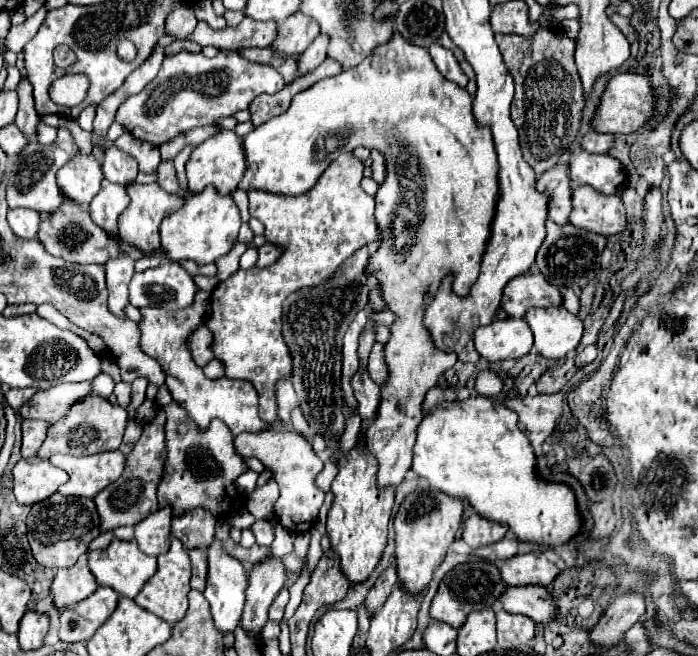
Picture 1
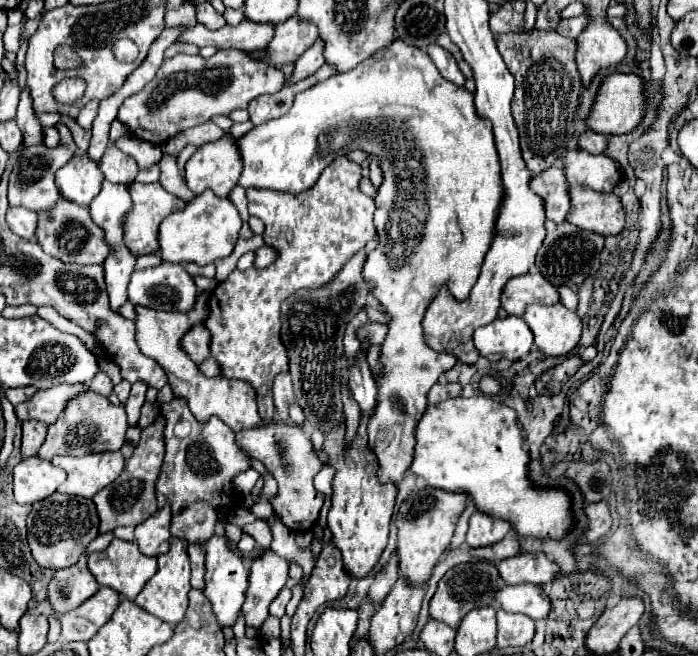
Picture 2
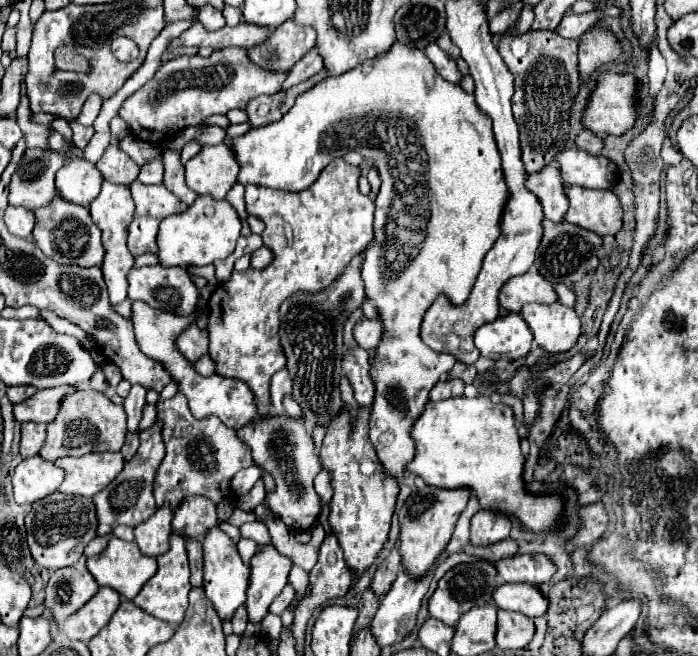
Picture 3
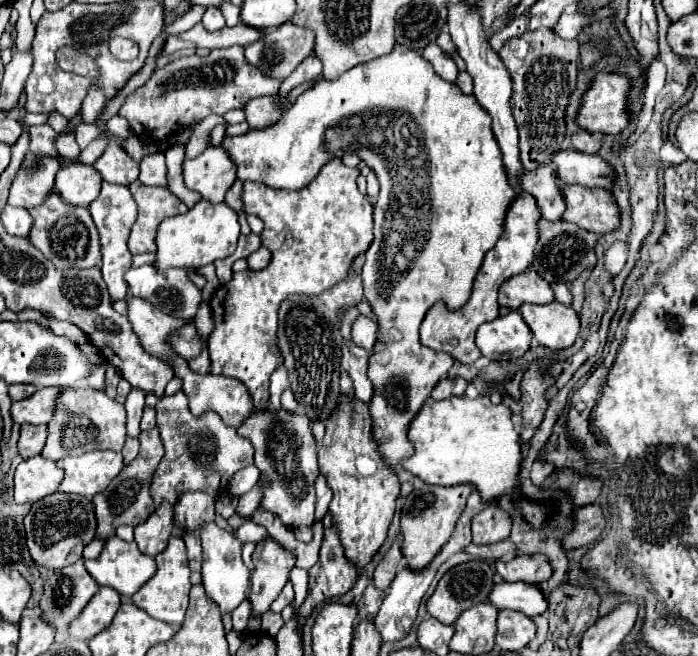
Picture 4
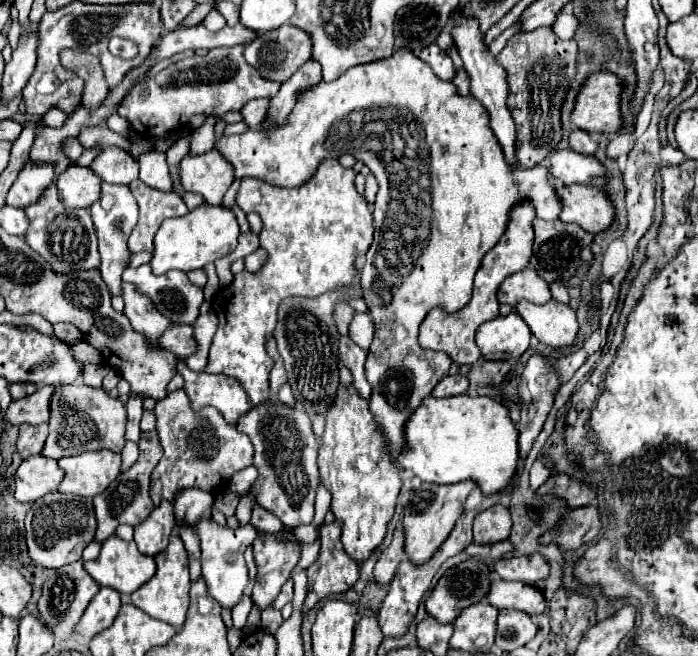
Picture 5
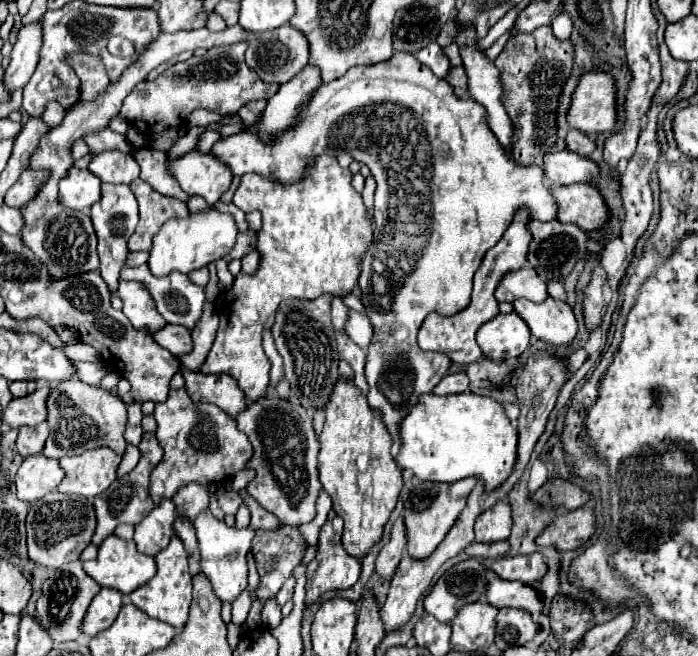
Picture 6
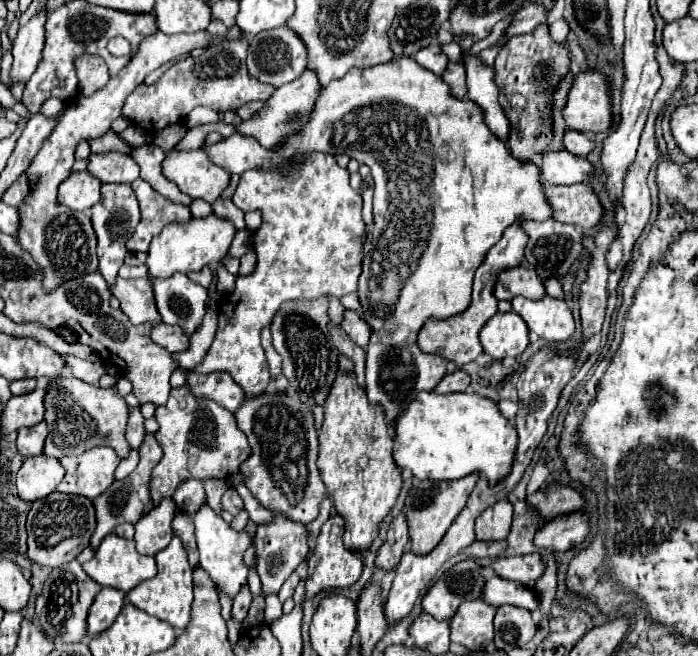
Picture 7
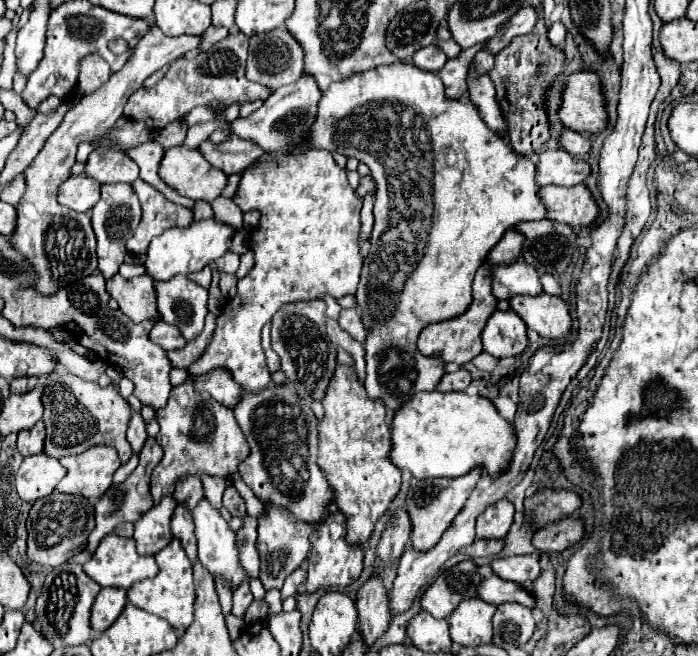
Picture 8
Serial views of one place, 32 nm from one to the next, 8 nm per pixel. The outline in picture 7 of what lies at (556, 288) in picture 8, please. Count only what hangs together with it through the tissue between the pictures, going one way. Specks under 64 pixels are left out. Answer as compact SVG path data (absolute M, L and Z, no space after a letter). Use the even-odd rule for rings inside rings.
M546 278L546 280L544 280L544 288L546 288L546 294L550 294L550 296L554 296L554 298L564 298L562 284L560 284L556 278Z

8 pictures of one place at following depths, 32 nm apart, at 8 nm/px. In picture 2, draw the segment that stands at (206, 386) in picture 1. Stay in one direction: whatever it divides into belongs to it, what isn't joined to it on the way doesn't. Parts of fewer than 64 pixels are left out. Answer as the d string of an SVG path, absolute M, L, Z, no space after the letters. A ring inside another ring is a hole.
M204 294L198 296L196 306L190 312L164 312L164 310L152 310L148 306L134 306L136 308L136 342L140 350L154 358L168 374L168 384L174 388L176 396L182 396L188 400L190 412L198 422L206 422L210 416L218 416L226 426L230 426L234 432L240 432L244 428L254 428L262 422L256 408L256 392L246 384L244 380L228 380L224 376L206 378L202 376L194 362L182 352L178 346L178 338L182 338L194 324L206 320L208 316L208 298Z

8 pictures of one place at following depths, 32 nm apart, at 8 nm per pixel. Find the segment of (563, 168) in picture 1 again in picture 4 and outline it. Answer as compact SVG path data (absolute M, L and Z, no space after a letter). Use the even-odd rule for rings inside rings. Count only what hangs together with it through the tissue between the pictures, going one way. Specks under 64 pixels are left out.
M540 166L532 172L520 174L520 186L524 192L534 196L540 216L544 220L560 220L560 214L564 212L566 204L560 194L560 188L556 186L556 174L552 166Z

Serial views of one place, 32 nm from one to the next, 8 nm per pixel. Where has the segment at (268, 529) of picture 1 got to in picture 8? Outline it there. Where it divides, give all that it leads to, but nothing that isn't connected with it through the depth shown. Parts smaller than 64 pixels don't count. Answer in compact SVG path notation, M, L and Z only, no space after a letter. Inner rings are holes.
M208 498L192 510L198 540L198 558L214 574L230 580L230 588L236 588L244 578L244 570L238 564L236 534L218 510L214 510Z

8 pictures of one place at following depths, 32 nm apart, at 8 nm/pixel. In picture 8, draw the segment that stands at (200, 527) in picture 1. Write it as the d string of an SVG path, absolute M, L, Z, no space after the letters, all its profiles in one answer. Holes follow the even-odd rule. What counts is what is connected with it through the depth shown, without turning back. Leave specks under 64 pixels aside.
M182 476L176 482L174 498L178 500L178 504L184 504L184 506L188 506L192 510L204 498L204 490L202 490L200 478L198 476Z

